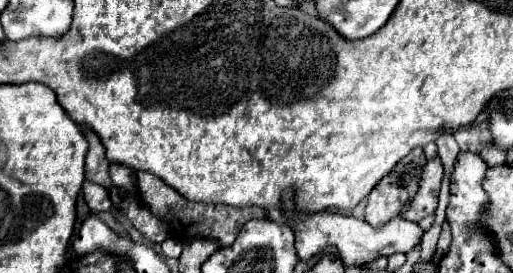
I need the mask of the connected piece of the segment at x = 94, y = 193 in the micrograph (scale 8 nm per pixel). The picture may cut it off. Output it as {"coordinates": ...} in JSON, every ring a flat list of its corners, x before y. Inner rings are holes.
{"coordinates":[[84,182,82,186,82,194,84,194,84,200,88,204,88,208,94,212,94,214,100,214,100,212,108,212,112,208,112,200,110,200,110,194,106,192,106,188,100,188,98,184,92,184,92,182]]}

